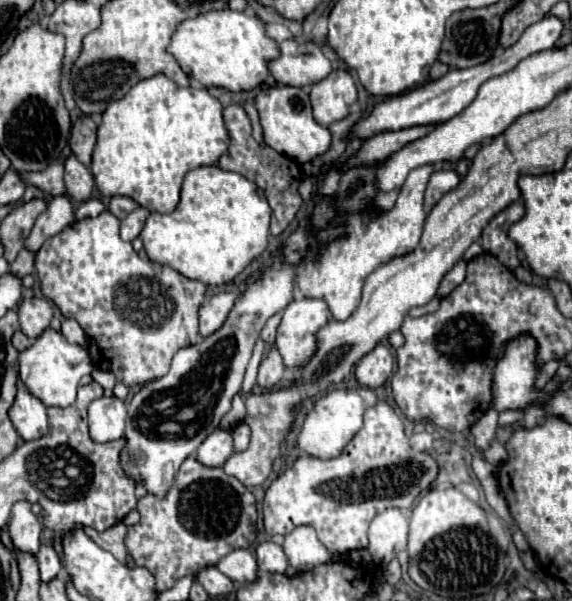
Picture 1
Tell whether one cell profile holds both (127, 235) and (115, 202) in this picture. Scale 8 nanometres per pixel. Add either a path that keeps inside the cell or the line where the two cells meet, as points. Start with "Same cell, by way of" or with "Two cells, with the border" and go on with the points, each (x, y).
Two cells, with the border (121, 220), (123, 218), (126, 218), (130, 213), (132, 213), (132, 211), (134, 211), (134, 209), (137, 209), (139, 206)

